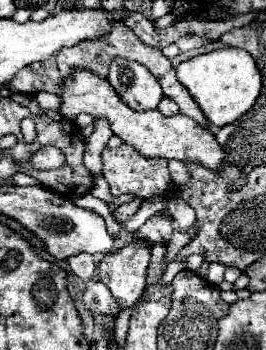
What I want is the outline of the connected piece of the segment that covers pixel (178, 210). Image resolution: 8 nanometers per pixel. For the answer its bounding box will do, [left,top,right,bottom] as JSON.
[167,196,197,232]

